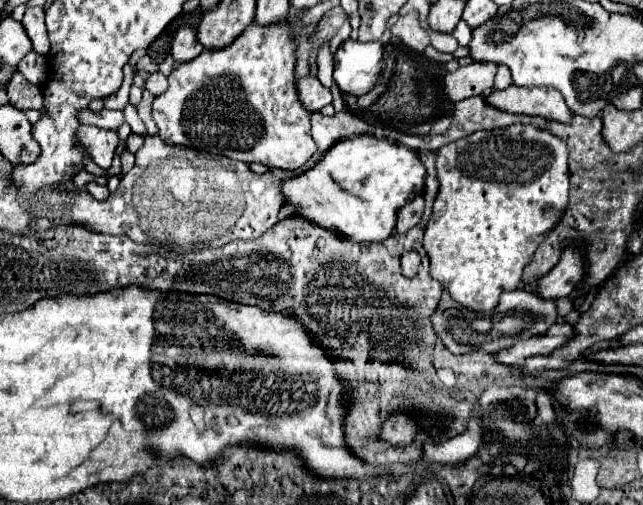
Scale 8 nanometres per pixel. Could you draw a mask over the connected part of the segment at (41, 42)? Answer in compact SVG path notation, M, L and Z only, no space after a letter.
M43 6L27 8L21 24L33 42L33 50L41 56L47 56L49 38L47 38L47 28L45 28L45 8Z

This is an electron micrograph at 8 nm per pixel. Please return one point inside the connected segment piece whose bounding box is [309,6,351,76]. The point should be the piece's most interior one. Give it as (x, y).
(334, 27)

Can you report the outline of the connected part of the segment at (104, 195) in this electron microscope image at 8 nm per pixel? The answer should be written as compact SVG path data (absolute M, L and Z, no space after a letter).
M89 182L87 184L87 188L85 188L93 198L97 198L97 200L107 200L109 198L109 188L105 186L105 184L99 184L99 182Z

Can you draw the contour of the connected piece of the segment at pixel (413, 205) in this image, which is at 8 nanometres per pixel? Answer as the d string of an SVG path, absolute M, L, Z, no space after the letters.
M417 196L417 198L411 200L403 210L399 210L397 232L407 232L409 228L413 228L413 226L421 220L423 208L425 208L425 200L423 200L421 196Z

